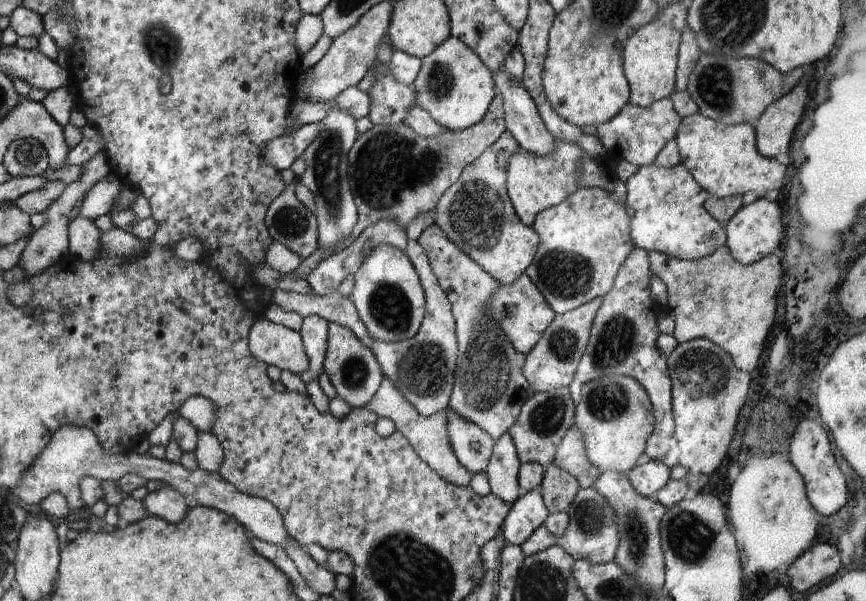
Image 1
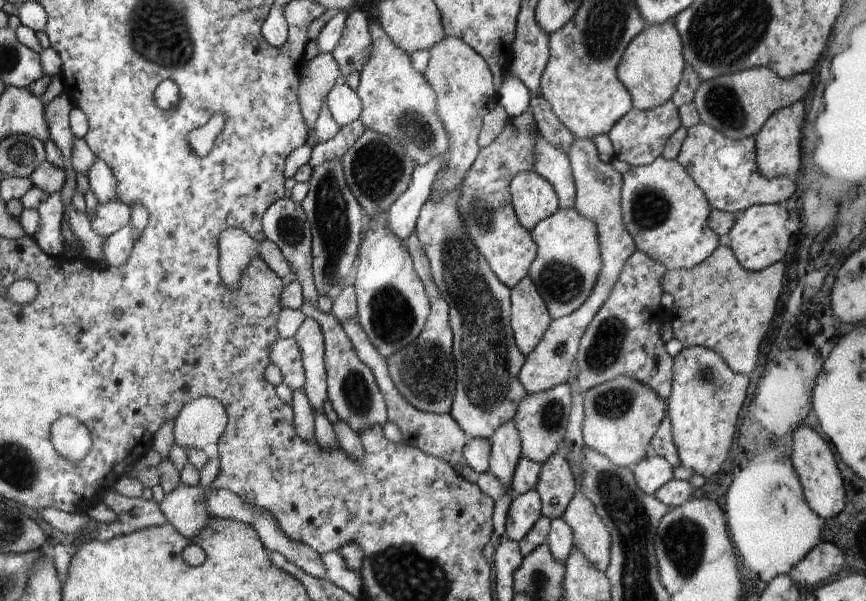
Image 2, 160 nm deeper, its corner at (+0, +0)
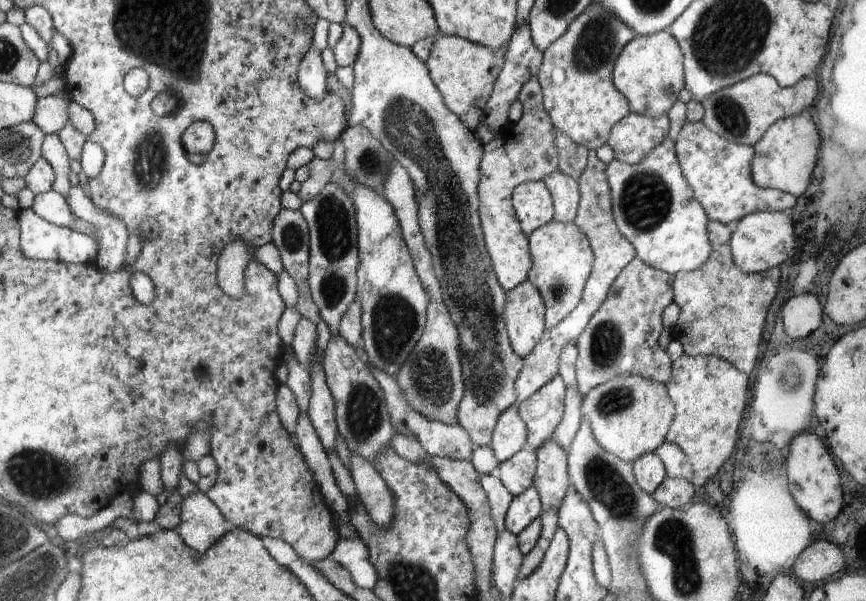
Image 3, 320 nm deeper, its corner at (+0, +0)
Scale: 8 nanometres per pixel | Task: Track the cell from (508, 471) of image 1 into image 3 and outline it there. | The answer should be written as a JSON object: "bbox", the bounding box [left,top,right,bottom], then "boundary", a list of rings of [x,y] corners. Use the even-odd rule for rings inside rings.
{"bbox":[490,403,527,464],"boundary":[[[518,403],[512,404],[499,416],[490,447],[499,464],[527,447],[527,426],[520,418]]]}

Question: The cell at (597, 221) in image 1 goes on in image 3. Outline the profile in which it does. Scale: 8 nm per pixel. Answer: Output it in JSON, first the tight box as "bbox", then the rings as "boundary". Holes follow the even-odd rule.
{"bbox":[527,220,594,328],"boundary":[[[554,220],[537,228],[528,237],[531,267],[527,279],[538,289],[545,306],[545,328],[554,328],[578,306],[594,257],[587,236],[576,223]]]}

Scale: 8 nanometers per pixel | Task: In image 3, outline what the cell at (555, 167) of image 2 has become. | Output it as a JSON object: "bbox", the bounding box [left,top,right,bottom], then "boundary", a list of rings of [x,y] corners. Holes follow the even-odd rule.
{"bbox":[542,170,580,223],"boundary":[[[560,170],[542,181],[548,187],[553,200],[553,220],[574,223],[580,198],[577,182]]]}

